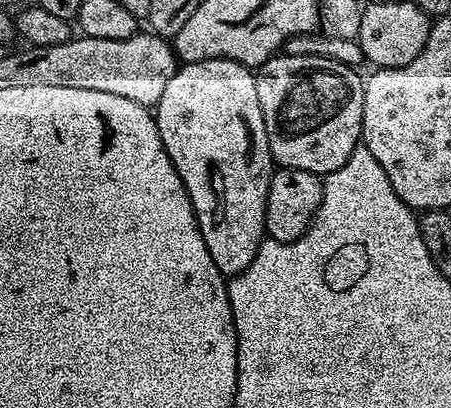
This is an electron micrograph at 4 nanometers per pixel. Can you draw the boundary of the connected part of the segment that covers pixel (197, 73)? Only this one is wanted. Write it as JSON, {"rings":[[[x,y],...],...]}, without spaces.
{"rings":[[[208,57],[200,63],[183,64],[168,79],[164,95],[156,106],[156,120],[164,151],[172,159],[182,185],[188,191],[194,214],[204,235],[212,263],[227,278],[235,277],[252,259],[266,237],[266,200],[270,179],[275,172],[274,156],[268,147],[268,131],[256,95],[256,76],[251,66],[241,65],[223,57]]]}

